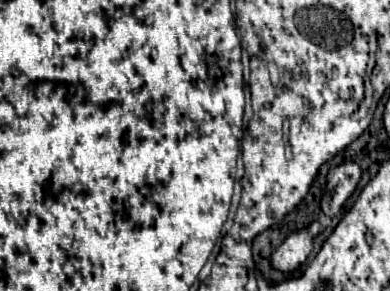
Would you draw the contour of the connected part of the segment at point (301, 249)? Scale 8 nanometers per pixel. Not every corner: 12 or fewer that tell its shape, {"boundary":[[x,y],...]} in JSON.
{"boundary":[[308,229],[290,235],[272,255],[276,271],[292,273],[310,255]]}

